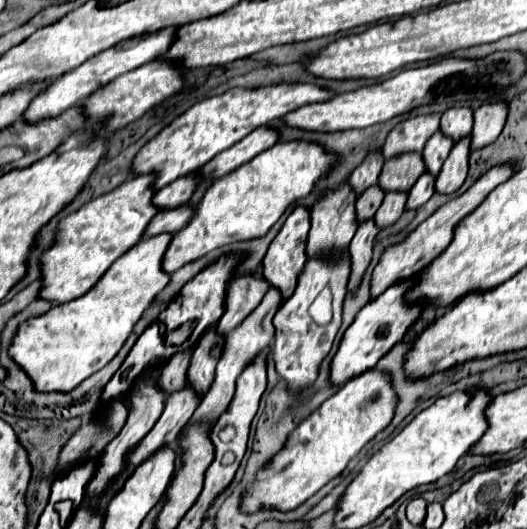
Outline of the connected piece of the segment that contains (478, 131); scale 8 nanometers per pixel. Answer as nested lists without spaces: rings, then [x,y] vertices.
[[[496,102],[496,104],[486,104],[480,106],[474,112],[474,130],[472,130],[472,150],[484,148],[490,142],[494,142],[506,122],[508,116],[508,104],[506,102]]]

